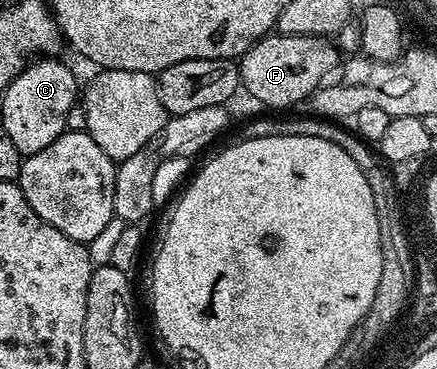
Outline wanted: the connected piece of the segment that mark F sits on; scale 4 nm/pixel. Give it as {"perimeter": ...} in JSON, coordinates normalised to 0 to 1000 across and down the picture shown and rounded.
{"perimeter":[[[625,87],[595,103],[568,141],[551,149],[551,233],[584,274],[627,287],[634,295],[627,301],[643,304],[650,287],[680,287],[696,266],[698,274],[714,268],[725,236],[773,187],[771,157],[776,138],[755,106]]]}

